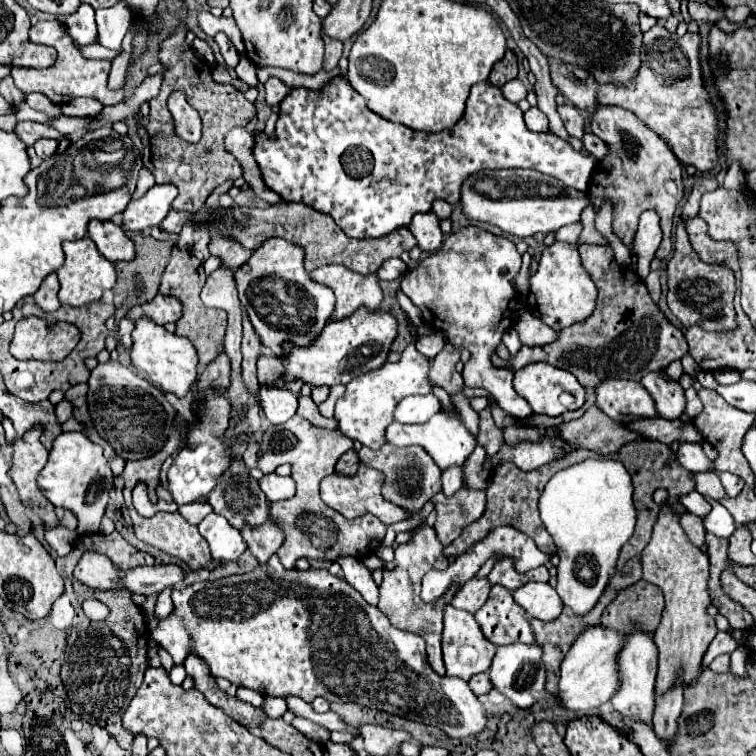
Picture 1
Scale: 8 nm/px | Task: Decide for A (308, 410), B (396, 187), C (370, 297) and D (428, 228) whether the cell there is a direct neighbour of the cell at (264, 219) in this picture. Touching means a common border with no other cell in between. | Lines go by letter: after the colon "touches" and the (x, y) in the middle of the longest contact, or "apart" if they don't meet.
A: apart
B: touches (337, 224)
C: touches (344, 266)
D: touches (413, 235)

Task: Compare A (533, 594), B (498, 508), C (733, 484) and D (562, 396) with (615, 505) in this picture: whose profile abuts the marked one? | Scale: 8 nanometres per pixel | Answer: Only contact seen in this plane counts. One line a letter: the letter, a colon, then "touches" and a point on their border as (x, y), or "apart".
A: touches (559, 596)
B: touches (541, 494)
C: apart
D: apart

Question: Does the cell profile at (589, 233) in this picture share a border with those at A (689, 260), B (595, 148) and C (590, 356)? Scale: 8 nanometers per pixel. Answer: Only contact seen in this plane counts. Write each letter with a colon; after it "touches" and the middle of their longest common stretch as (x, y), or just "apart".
A: apart
B: apart
C: touches (593, 244)

